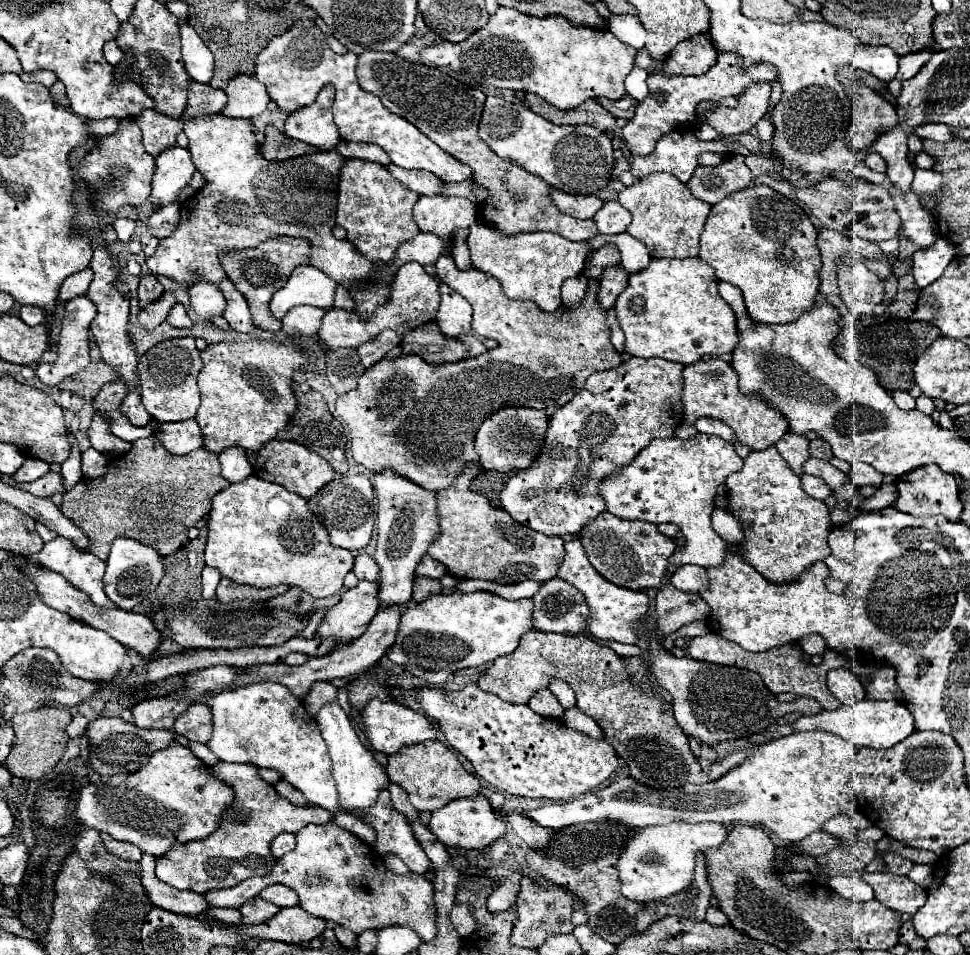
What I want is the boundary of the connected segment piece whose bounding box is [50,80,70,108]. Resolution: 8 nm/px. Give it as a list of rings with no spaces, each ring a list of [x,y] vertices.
[[[60,80],[54,82],[54,86],[50,88],[50,94],[52,94],[52,100],[54,100],[56,104],[60,104],[60,106],[64,106],[64,108],[70,106],[70,104],[68,104],[68,98],[66,98],[66,92],[64,92],[64,84],[62,84]]]

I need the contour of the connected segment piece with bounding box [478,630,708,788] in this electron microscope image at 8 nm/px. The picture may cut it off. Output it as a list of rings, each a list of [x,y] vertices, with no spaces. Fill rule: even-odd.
[[[530,630],[520,638],[520,646],[508,654],[496,658],[490,668],[478,678],[478,686],[484,692],[492,692],[500,696],[504,702],[510,704],[526,704],[528,698],[538,692],[540,688],[548,686],[550,678],[562,678],[564,682],[570,684],[570,688],[576,692],[576,704],[582,712],[592,716],[598,726],[604,730],[606,740],[614,746],[620,758],[628,762],[630,776],[654,786],[654,788],[676,788],[684,784],[702,784],[708,782],[708,776],[702,772],[698,760],[694,758],[688,738],[680,734],[680,728],[674,720],[672,706],[664,700],[664,696],[654,688],[650,682],[650,672],[646,668],[646,662],[642,658],[622,658],[614,650],[594,642],[586,636],[564,636],[564,634],[546,634],[538,630]],[[636,686],[642,688],[642,692],[636,690]]]

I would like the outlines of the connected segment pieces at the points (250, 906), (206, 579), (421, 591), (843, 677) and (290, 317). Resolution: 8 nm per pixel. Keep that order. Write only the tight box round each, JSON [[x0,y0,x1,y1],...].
[[240,896,280,924],[202,568,220,600],[412,576,442,602],[828,670,864,706],[282,306,326,338]]

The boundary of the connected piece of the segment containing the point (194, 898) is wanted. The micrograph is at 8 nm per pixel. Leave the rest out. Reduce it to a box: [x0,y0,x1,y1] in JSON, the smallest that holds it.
[140,854,208,916]

